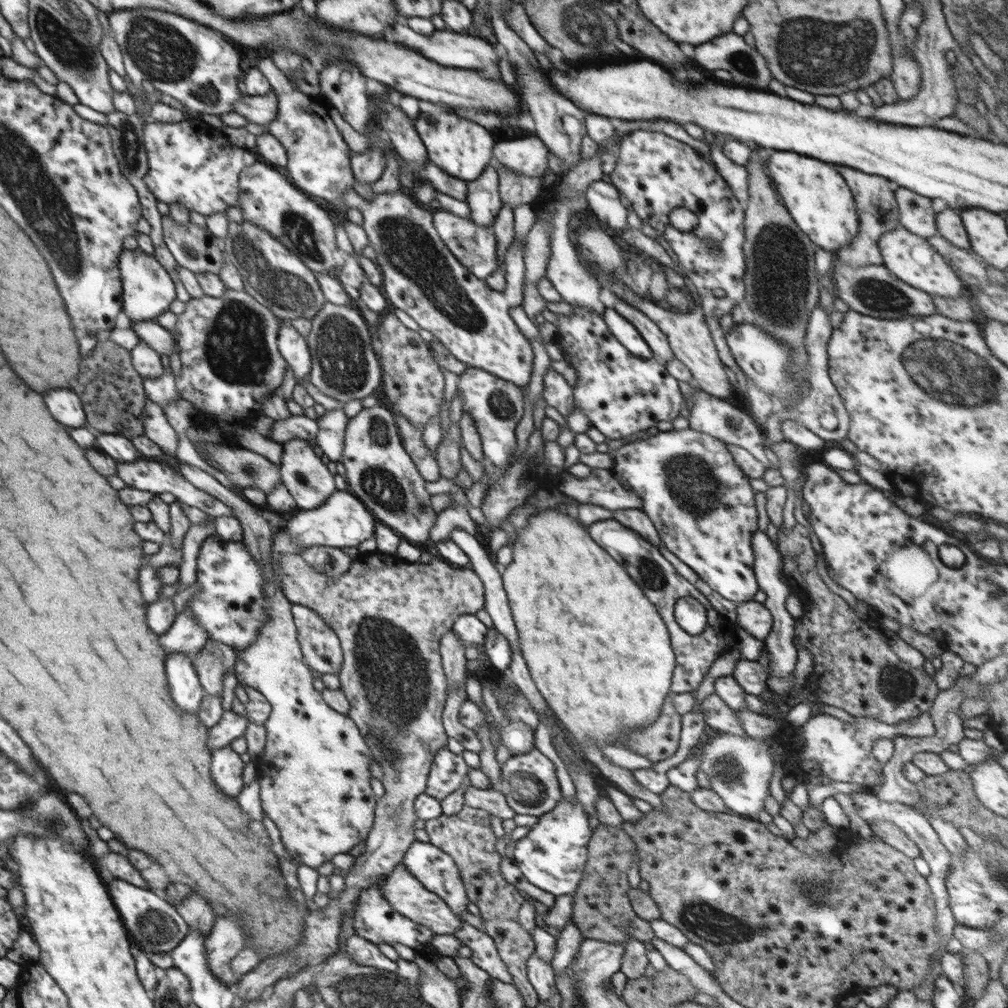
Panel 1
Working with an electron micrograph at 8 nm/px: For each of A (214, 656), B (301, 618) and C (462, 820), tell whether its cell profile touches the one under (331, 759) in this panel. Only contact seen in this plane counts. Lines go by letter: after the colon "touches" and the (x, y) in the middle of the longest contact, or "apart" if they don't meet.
A: touches (235, 661)
B: touches (297, 639)
C: apart

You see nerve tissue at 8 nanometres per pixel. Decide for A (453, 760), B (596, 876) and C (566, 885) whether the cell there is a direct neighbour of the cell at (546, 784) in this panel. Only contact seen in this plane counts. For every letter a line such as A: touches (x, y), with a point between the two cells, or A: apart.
A: apart
B: apart
C: touches (550, 809)

